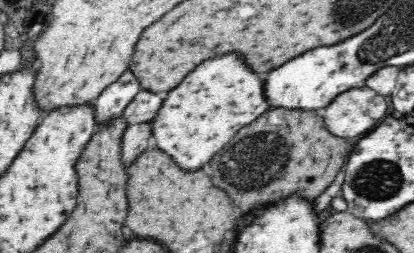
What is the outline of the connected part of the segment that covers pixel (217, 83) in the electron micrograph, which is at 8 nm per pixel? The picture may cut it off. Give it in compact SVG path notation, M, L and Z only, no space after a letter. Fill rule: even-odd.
M231 52L199 64L189 76L169 92L161 110L153 118L153 144L167 152L181 168L199 170L219 152L243 126L257 120L269 102L263 80L253 72L241 54Z

